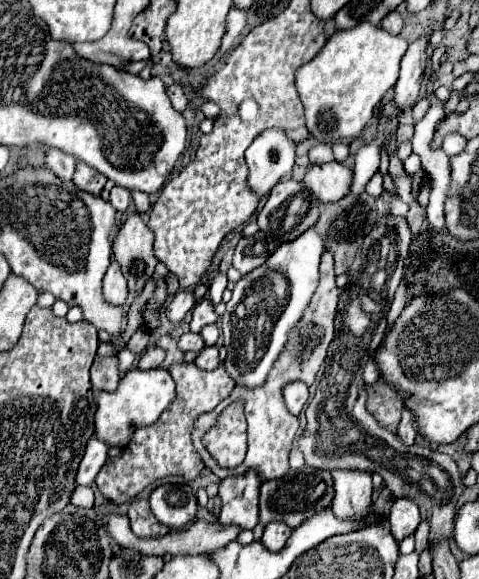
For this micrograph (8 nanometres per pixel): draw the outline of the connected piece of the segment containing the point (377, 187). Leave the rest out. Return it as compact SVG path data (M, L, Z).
M375 174L375 178L369 180L369 184L365 186L365 192L371 194L373 198L381 196L381 192L383 192L383 178L381 178L381 174Z

